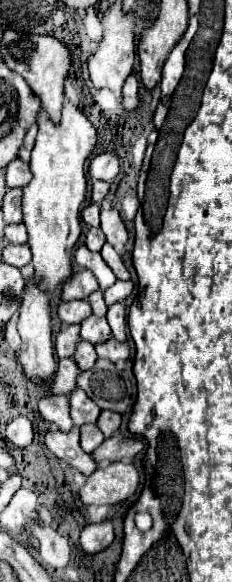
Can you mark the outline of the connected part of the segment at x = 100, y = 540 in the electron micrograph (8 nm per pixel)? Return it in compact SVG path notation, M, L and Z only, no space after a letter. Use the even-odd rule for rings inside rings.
M109 519L101 521L101 523L89 523L83 527L79 543L83 547L85 553L99 553L101 549L105 549L111 541L113 541L113 525Z

